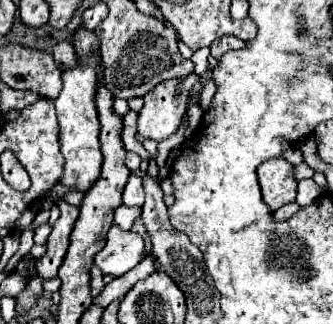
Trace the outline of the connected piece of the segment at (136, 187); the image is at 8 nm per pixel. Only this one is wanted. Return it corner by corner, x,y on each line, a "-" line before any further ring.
130,176
128,184
124,188
124,204
126,206
142,206
144,202
144,190
142,190
142,178

